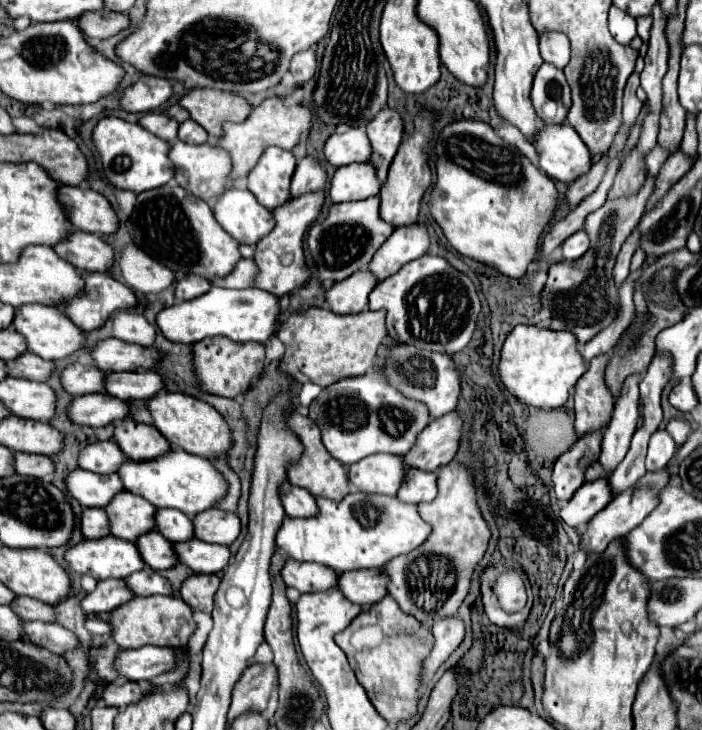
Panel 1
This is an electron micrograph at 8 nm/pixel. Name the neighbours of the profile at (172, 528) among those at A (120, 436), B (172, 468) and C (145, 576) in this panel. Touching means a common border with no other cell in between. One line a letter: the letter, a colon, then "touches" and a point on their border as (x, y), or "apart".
A: apart
B: touches (178, 510)
C: apart

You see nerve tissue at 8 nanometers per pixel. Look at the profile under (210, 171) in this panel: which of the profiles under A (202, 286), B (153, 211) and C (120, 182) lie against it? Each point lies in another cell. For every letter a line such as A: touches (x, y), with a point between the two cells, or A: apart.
A: apart
B: touches (190, 192)
C: touches (172, 162)

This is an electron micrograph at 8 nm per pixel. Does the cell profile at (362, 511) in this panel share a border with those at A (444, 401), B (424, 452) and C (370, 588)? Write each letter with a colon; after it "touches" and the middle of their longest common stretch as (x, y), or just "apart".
A: apart
B: apart
C: touches (361, 568)

